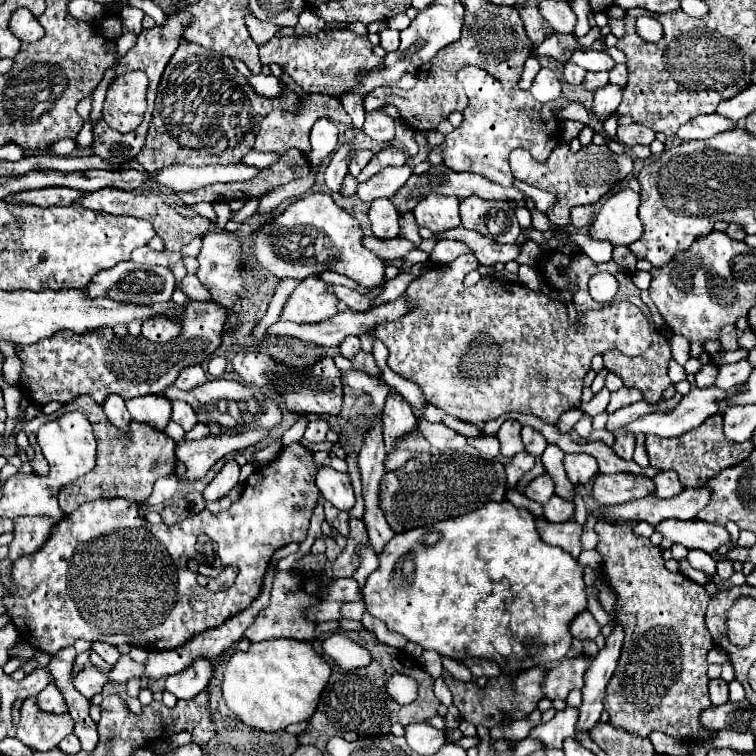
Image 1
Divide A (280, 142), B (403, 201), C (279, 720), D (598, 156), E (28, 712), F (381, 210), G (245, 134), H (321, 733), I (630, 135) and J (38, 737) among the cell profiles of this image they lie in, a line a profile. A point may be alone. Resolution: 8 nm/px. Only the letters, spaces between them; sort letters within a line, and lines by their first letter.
A
B
C
D
E J
F
G
H
I

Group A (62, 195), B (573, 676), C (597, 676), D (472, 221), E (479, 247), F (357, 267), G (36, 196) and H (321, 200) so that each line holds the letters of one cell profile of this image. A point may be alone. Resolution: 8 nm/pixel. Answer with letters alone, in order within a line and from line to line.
A G
B
C
D
E
F H

